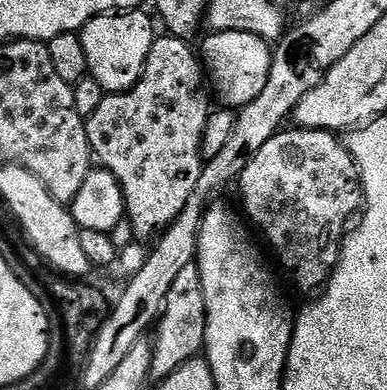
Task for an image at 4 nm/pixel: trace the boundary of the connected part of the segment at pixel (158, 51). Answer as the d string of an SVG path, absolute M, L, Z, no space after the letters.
M155 37L142 79L122 94L107 94L100 108L96 108L96 112L85 119L90 153L101 169L116 176L126 205L125 221L128 226L130 222L134 229L133 237L138 240L153 239L172 225L180 212L184 212L184 204L188 204L188 196L192 196L196 180L200 180L202 175L204 124L208 124L208 116L212 112L212 94L208 89L207 74L195 47L193 50L190 47L193 45L187 39L165 37Z

